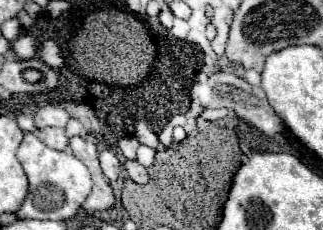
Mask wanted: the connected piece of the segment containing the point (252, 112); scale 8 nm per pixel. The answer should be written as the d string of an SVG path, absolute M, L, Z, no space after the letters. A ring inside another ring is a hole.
M217 72L213 76L209 76L207 82L197 82L191 88L191 98L195 104L199 104L201 108L229 108L233 110L239 118L243 118L245 122L249 122L251 126L255 126L257 130L261 130L267 136L275 136L275 134L283 134L285 132L285 124L283 120L277 116L277 112L269 106L265 92L259 86L251 86L245 80L241 80L239 76L231 74L231 72Z

